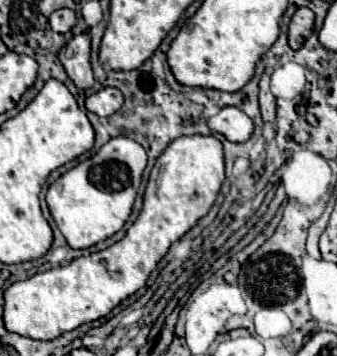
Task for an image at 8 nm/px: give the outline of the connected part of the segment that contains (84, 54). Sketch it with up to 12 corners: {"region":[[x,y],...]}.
{"region":[[75,35],[59,51],[79,89],[95,83],[89,63],[91,37]]}

